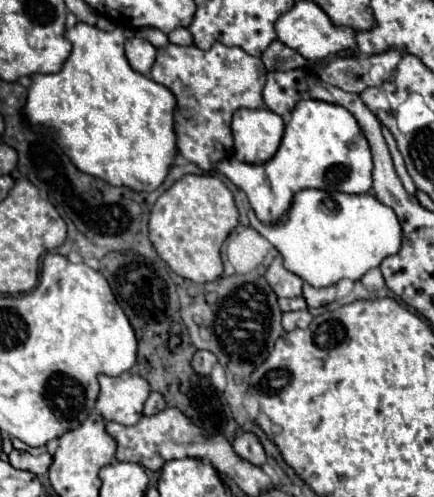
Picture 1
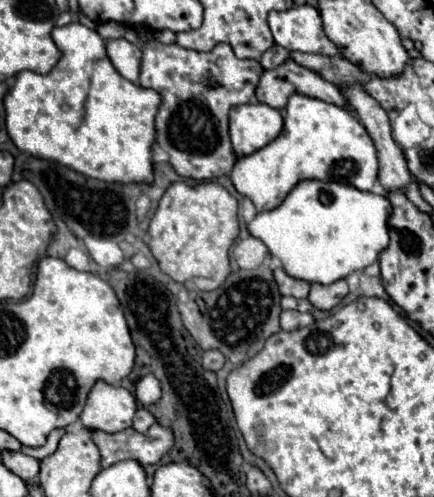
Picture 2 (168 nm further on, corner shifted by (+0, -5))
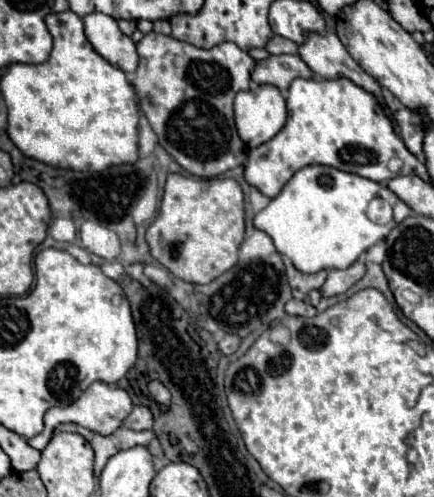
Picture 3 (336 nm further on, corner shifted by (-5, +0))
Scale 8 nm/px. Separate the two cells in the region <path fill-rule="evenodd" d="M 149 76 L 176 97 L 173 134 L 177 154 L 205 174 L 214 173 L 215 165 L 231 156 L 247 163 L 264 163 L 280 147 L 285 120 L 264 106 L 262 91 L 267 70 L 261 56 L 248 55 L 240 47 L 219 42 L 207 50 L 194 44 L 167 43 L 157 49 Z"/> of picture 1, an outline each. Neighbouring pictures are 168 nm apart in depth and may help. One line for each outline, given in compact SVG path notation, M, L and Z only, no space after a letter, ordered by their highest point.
M217 42L202 50L194 44L183 46L167 43L157 49L156 62L150 68L149 76L176 97L173 134L177 154L200 167L205 174L214 173L219 161L233 156L231 122L234 112L264 106L262 91L267 70L261 56L248 55L240 47Z
M265 106L236 110L231 122L233 156L247 163L264 163L280 147L284 129L285 120Z

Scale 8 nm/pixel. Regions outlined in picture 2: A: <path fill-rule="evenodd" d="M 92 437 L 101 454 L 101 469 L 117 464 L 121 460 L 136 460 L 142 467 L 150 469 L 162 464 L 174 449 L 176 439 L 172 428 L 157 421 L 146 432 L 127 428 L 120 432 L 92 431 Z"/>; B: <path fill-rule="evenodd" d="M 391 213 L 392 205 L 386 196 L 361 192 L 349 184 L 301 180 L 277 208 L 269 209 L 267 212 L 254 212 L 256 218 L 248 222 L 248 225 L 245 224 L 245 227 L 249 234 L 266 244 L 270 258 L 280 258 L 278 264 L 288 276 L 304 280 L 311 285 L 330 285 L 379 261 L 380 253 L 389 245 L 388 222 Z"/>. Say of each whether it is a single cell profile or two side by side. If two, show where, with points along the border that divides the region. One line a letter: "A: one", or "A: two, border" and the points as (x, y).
A: one
B: one

